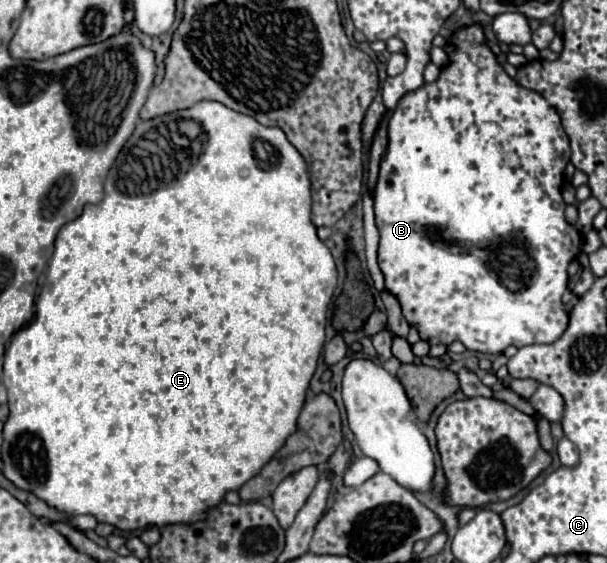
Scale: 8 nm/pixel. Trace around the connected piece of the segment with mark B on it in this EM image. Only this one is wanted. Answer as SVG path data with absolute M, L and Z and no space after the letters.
M471 24L455 30L447 38L445 46L449 62L441 68L441 74L435 82L423 84L417 90L407 92L395 106L393 116L387 126L387 152L381 158L381 170L375 186L375 222L379 228L379 268L385 276L385 288L399 300L401 310L409 326L419 330L421 340L435 344L461 342L471 352L483 352L499 356L507 346L527 346L527 344L551 344L567 328L567 310L561 302L563 292L567 290L567 266L581 252L581 238L575 228L565 220L565 202L561 196L563 172L571 158L569 138L563 130L559 112L535 90L519 86L511 80L495 54L487 46L483 26Z

